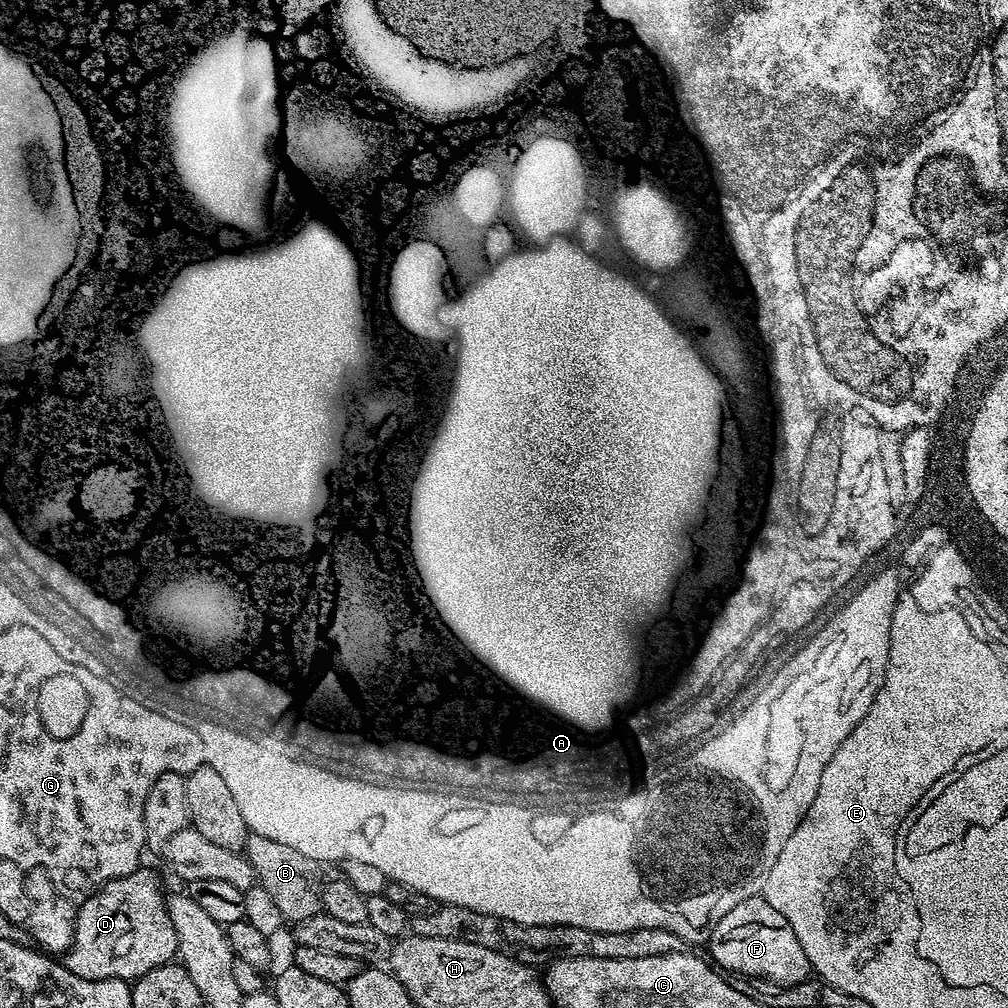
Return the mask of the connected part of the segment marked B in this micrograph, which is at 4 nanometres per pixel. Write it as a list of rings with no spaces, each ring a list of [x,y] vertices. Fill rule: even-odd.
[[[255,834],[249,835],[244,847],[244,856],[252,867],[259,887],[269,895],[287,921],[292,920],[291,923],[297,924],[321,911],[322,898],[319,894],[321,861],[299,853],[286,843],[274,842],[273,839]]]

